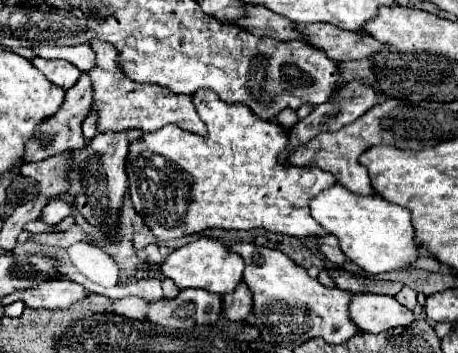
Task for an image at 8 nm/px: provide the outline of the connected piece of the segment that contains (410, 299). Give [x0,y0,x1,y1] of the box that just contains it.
[397,286,417,310]

